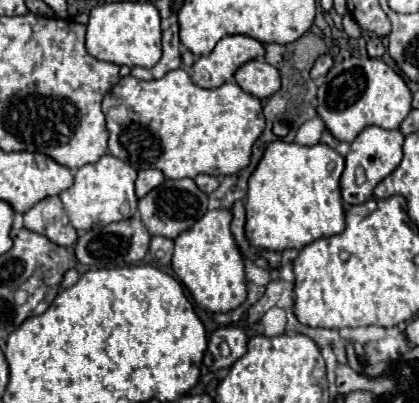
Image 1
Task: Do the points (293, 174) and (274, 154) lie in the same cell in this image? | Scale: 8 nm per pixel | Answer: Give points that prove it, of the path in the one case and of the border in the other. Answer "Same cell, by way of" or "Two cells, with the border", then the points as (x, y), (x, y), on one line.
Same cell, by way of (284, 165)

